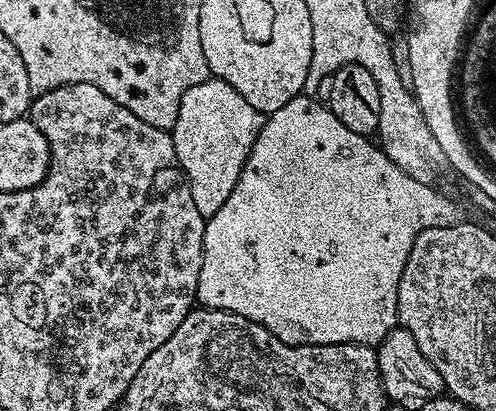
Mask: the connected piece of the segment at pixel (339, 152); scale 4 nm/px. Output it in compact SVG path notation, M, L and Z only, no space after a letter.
M345 129L325 151L324 156L317 156L311 162L311 224L261 224L259 220L239 220L231 222L225 214L213 214L206 217L203 225L203 257L201 258L201 278L197 282L195 295L198 303L204 308L216 308L237 314L241 318L249 318L249 322L257 322L269 330L281 342L286 344L369 344L377 346L399 324L397 310L397 290L401 282L401 274L405 270L405 262L409 262L409 250L413 250L413 242L417 242L417 234L430 228L440 228L460 223L459 208L447 196L438 192L438 187L417 182L417 178L409 178L401 166L397 166L383 153L378 143L368 137Z

